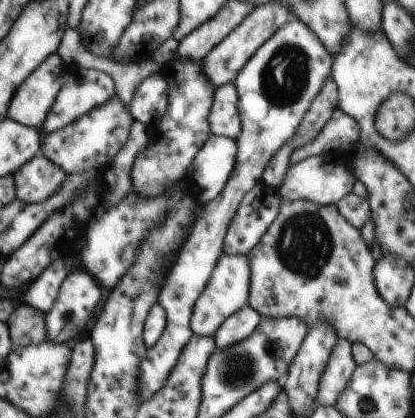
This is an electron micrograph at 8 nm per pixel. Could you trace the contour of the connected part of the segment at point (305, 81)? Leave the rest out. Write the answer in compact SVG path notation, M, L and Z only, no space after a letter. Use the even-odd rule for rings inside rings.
M296 17L255 51L233 81L242 126L242 133L236 140L238 155L235 168L223 193L213 203L207 203L193 235L179 253L163 291L159 293L159 303L167 311L167 326L158 343L146 349L140 366L138 379L142 401L165 386L172 367L177 364L183 347L193 335L190 329L192 310L207 285L207 279L211 277L219 255L223 253L223 237L229 219L235 215L235 209L238 209L237 205L241 203L245 193L263 180L263 171L274 154L298 131L311 103L326 85L331 67L332 54L323 46L319 37Z

